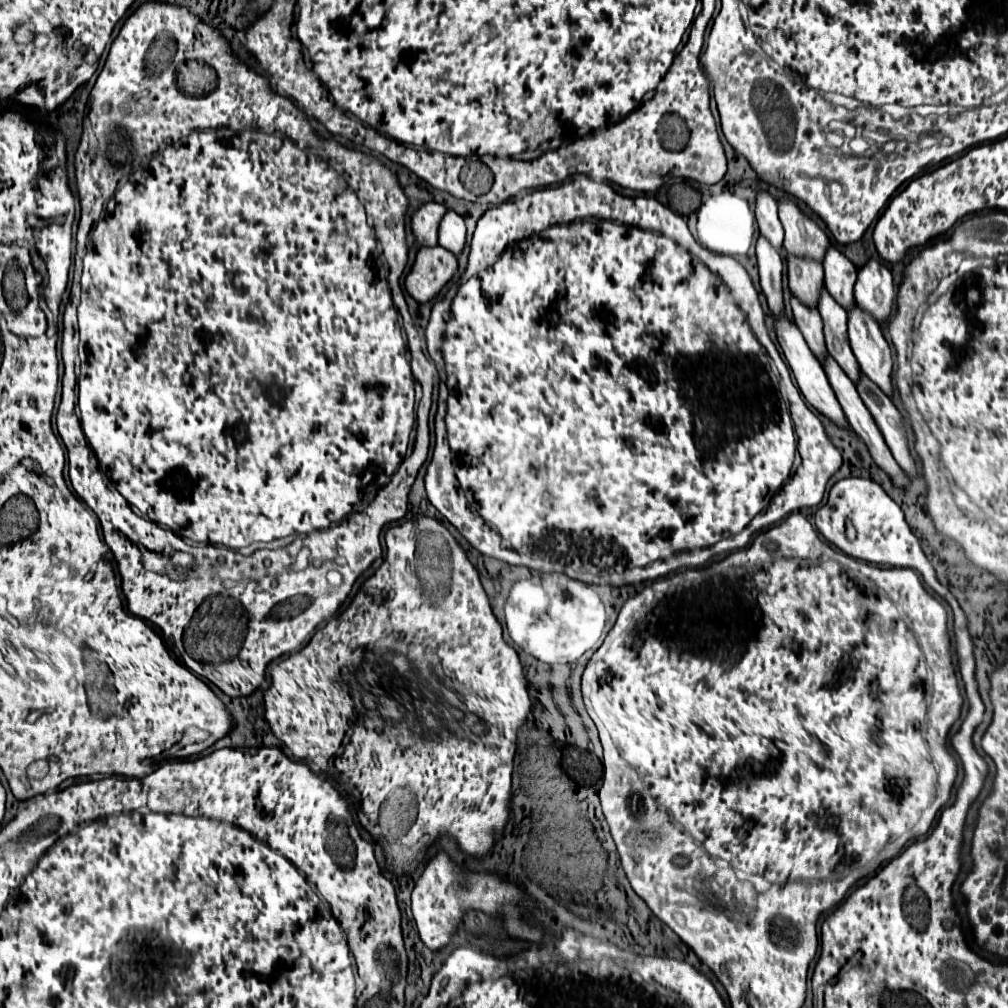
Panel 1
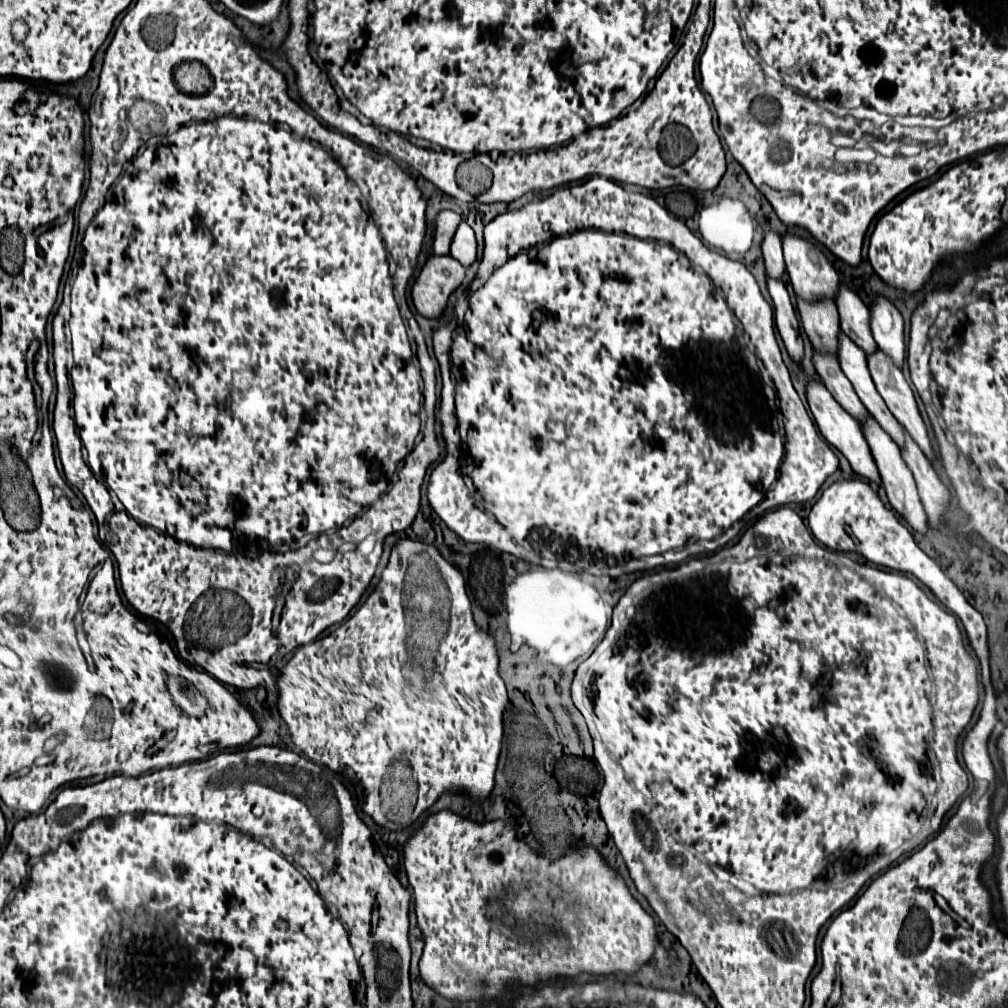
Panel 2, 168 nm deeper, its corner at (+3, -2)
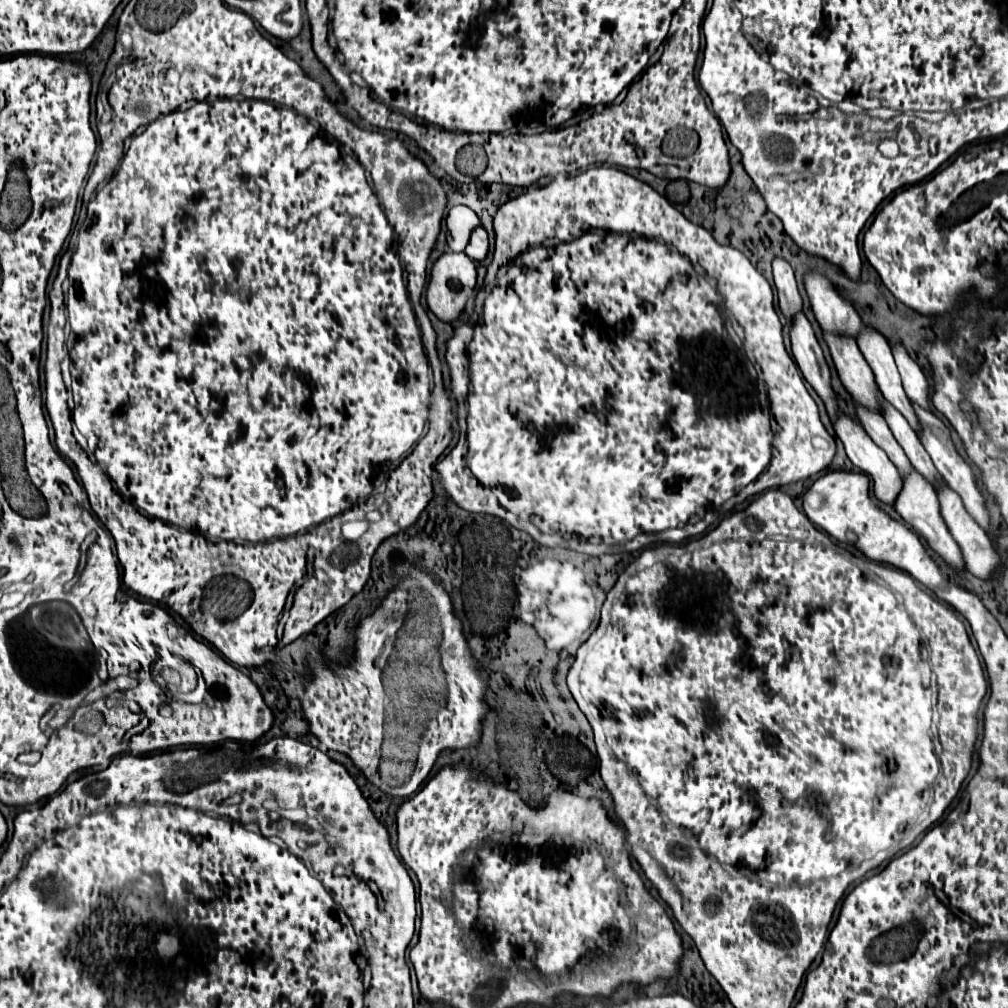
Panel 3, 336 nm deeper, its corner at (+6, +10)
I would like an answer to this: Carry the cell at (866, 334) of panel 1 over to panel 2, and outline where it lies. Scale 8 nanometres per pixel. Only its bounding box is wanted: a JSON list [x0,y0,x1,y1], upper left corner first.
[867,349,935,459]

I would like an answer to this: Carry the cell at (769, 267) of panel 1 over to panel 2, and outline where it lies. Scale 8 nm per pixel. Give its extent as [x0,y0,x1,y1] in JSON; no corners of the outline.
[767,275,803,361]

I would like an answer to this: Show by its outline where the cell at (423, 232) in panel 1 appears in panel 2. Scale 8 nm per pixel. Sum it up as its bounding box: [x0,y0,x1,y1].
[433,211,461,255]

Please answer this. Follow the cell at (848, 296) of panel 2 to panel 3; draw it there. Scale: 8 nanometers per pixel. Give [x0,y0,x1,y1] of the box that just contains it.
[858,325,920,435]

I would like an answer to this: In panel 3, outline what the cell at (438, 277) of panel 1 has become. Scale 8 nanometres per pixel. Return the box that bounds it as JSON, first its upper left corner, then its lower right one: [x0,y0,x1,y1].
[426,253,476,323]

